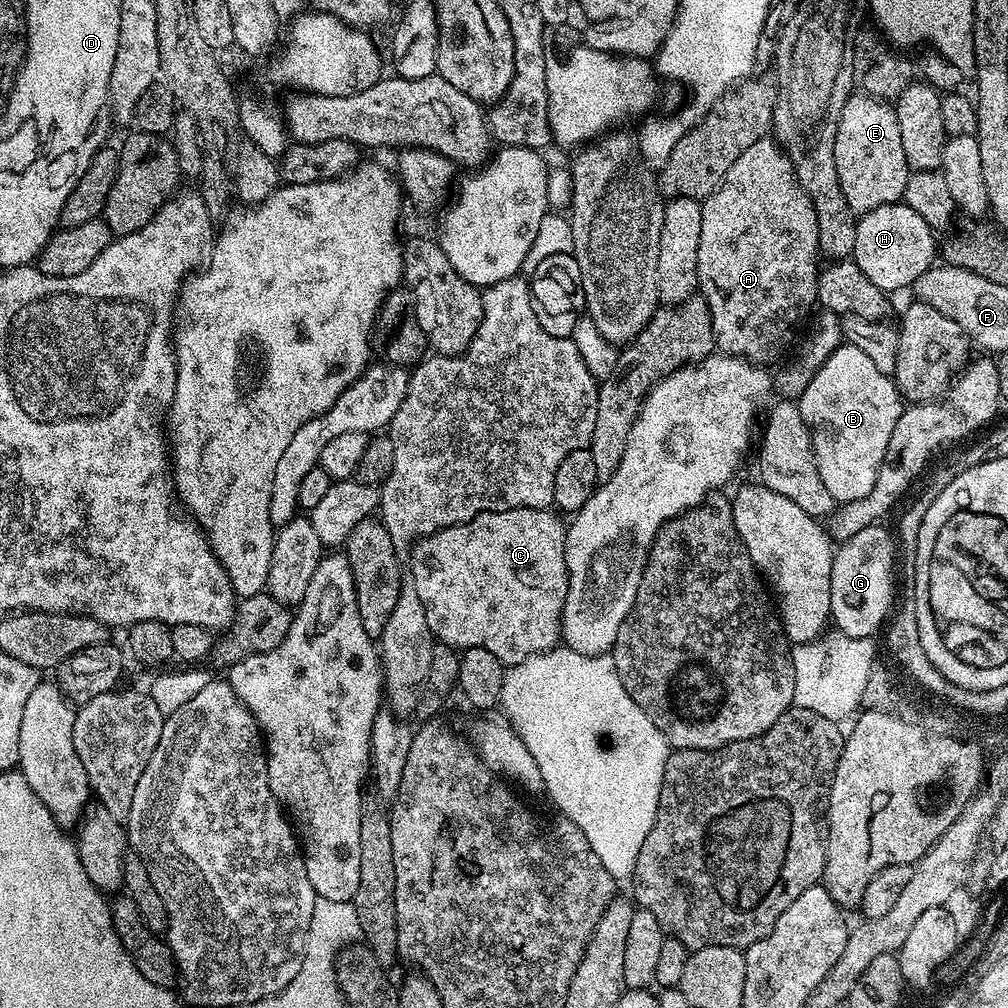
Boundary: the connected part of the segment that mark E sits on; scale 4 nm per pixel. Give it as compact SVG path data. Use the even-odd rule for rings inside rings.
M867 94L848 97L838 118L834 166L842 186L842 198L846 198L846 206L850 206L852 212L863 214L878 210L878 206L890 206L903 201L910 169L906 153L902 150L902 130L898 130L896 110L891 103Z

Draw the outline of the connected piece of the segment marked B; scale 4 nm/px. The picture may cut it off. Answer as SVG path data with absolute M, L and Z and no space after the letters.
M844 342L834 350L834 354L830 354L830 358L826 358L798 403L802 418L812 434L818 474L822 474L822 483L826 485L826 490L830 490L833 501L842 505L866 498L866 494L874 490L874 482L886 459L886 446L890 446L890 434L894 434L894 426L902 411L902 397L896 388L895 379L878 370L862 350Z

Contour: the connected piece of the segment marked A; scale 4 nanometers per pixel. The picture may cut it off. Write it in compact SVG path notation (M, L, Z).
M765 138L754 142L754 146L742 150L742 154L734 162L734 166L730 167L726 178L706 197L701 203L700 209L702 210L702 238L698 238L698 278L700 279L698 292L710 306L716 347L721 353L738 356L742 360L751 360L753 364L771 365L771 360L778 359L784 351L787 353L797 343L796 331L799 330L800 323L804 319L806 319L805 321L809 319L808 311L812 307L816 308L818 304L816 258L818 259L819 230L812 199L806 194L806 190L802 190L802 186L794 174L794 166L783 148L776 143L775 139Z

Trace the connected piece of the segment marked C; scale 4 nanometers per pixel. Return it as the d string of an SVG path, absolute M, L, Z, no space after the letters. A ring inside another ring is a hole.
M511 508L505 512L482 512L472 520L466 521L465 524L455 524L449 528L442 528L438 532L433 532L430 536L417 539L410 552L410 557L412 556L410 582L416 587L418 598L422 598L422 606L426 610L426 626L430 626L433 637L439 643L449 644L457 650L465 648L490 650L490 654L494 654L494 658L498 658L506 666L522 662L538 652L550 652L557 647L562 640L560 619L562 618L562 606L566 602L566 590L568 589L568 571L564 557L566 524L559 518L561 519L555 511L539 508Z

